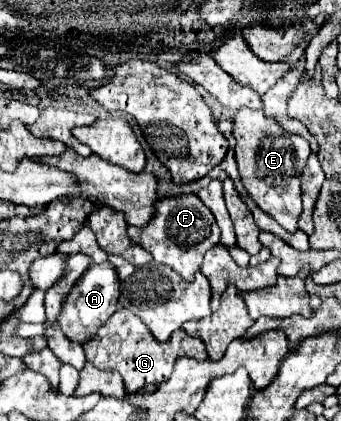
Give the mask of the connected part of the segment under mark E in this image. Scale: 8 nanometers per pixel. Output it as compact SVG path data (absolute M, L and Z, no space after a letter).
M240 107L232 117L236 139L236 163L248 195L262 211L268 211L286 231L296 231L296 221L302 213L300 201L300 173L310 155L306 139L286 133L274 119L268 119L260 109Z

